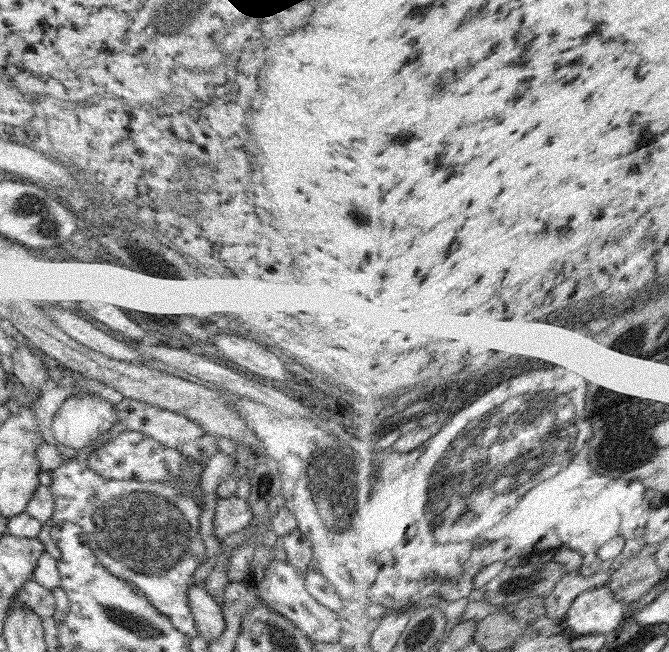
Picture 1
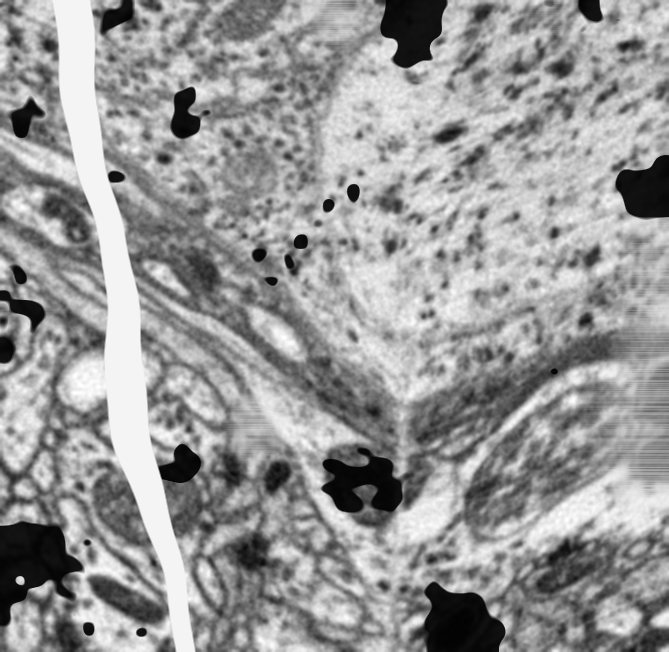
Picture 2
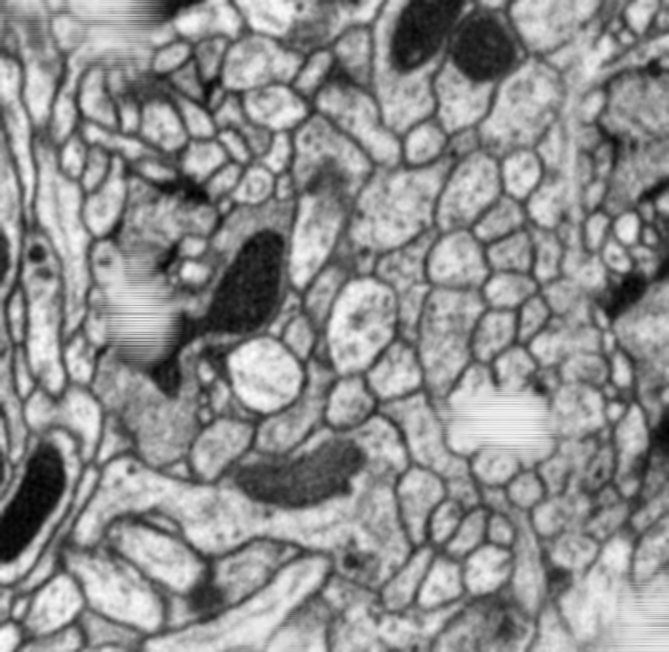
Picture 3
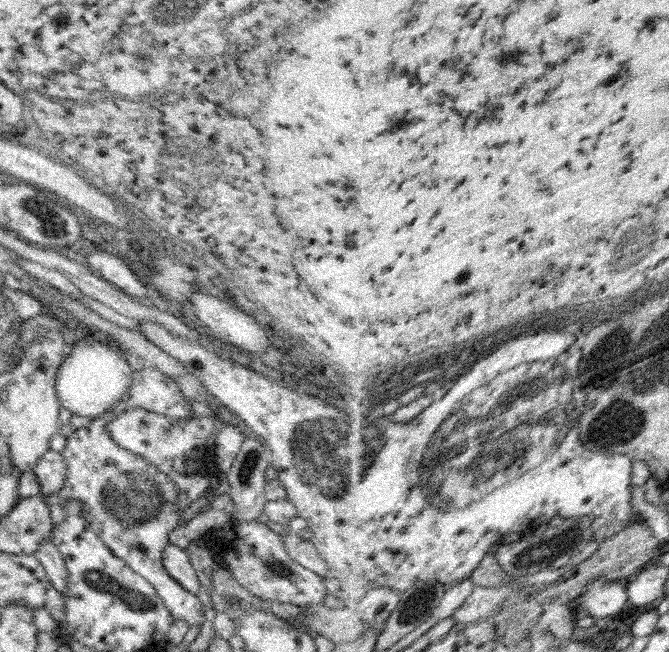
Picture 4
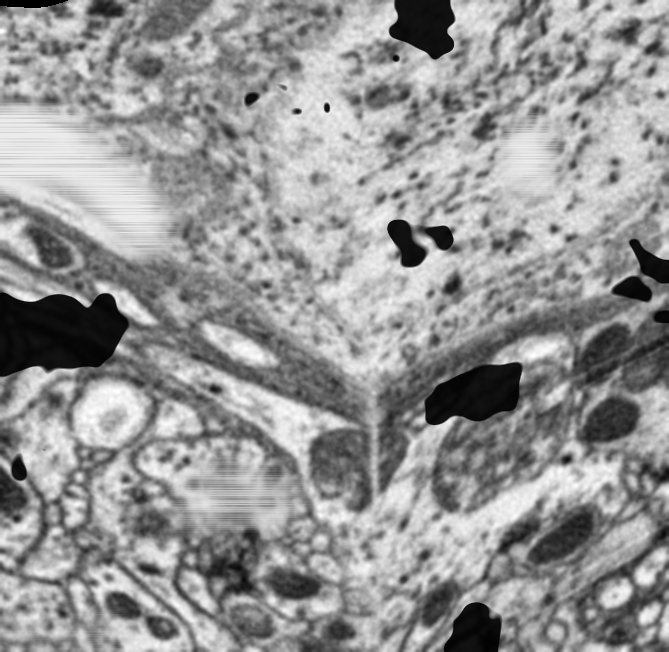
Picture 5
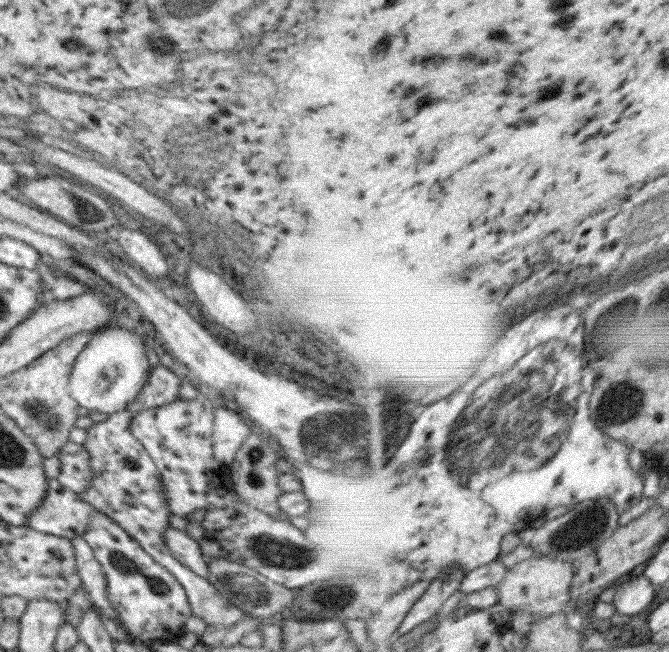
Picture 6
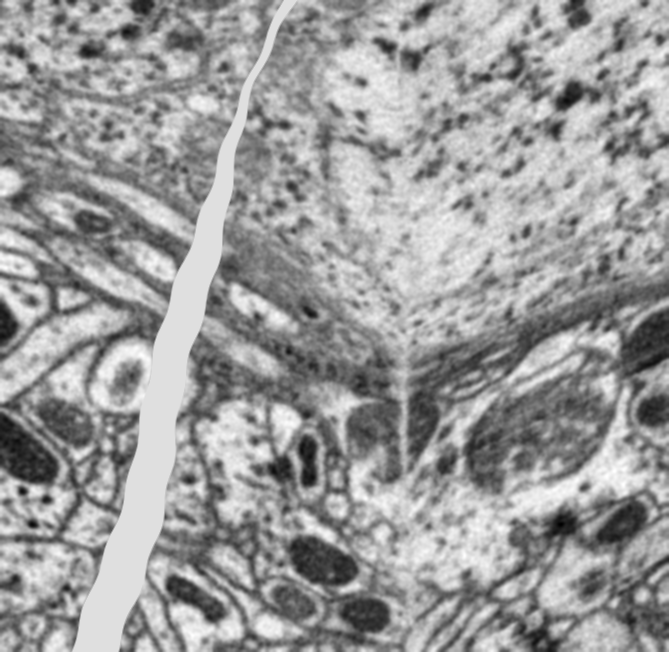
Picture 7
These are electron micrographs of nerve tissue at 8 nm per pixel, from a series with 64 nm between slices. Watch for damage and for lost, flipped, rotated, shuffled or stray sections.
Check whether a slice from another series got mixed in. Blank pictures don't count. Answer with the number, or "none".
3

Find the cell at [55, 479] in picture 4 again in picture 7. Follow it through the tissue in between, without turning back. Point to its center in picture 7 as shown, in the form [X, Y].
[102, 488]

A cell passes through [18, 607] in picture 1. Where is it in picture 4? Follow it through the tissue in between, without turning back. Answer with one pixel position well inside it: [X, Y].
[17, 639]

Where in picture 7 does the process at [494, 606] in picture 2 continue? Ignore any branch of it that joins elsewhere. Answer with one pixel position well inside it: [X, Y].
[528, 582]

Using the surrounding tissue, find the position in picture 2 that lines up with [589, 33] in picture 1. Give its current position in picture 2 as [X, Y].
[627, 46]

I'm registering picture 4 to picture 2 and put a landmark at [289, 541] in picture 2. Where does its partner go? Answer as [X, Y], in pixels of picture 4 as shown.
[259, 526]

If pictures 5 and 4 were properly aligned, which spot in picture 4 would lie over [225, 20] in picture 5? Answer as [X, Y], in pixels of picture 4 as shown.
[236, 10]

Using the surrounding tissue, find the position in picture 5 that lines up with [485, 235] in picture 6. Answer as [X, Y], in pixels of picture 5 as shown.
[462, 258]

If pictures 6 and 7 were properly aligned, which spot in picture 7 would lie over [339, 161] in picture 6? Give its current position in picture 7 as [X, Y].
[381, 177]

